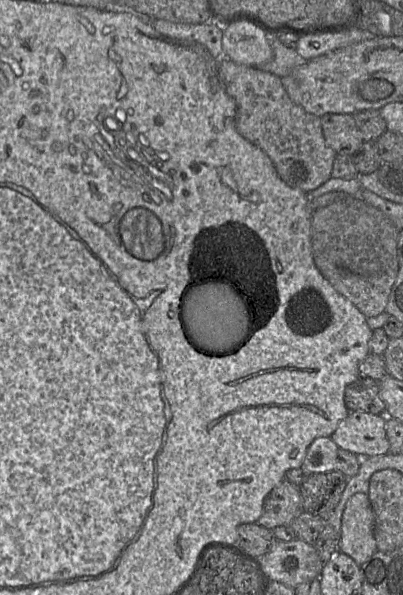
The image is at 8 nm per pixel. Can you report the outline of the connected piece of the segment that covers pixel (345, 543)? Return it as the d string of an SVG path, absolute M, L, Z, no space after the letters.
M358 492L352 495L342 515L339 550L359 566L378 550L374 524L375 515L368 494Z

